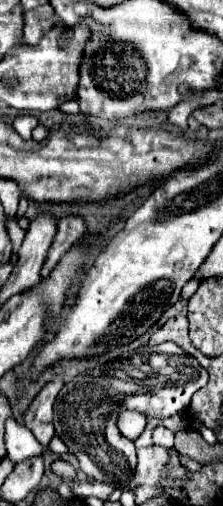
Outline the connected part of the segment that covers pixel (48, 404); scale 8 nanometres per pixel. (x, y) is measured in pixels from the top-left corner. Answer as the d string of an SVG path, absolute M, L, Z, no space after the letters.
M57 376L53 382L47 384L47 388L43 388L35 400L29 404L29 408L23 414L23 424L33 432L33 436L47 446L55 434L53 430L53 402L55 396L59 394L59 390L63 388L63 378Z

